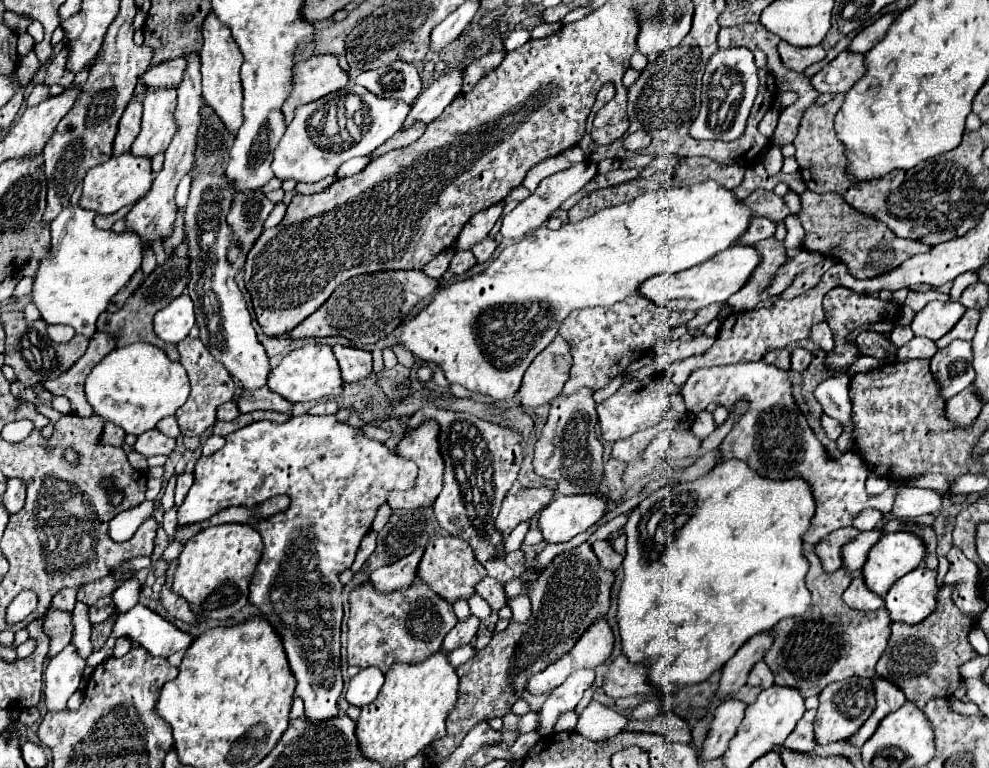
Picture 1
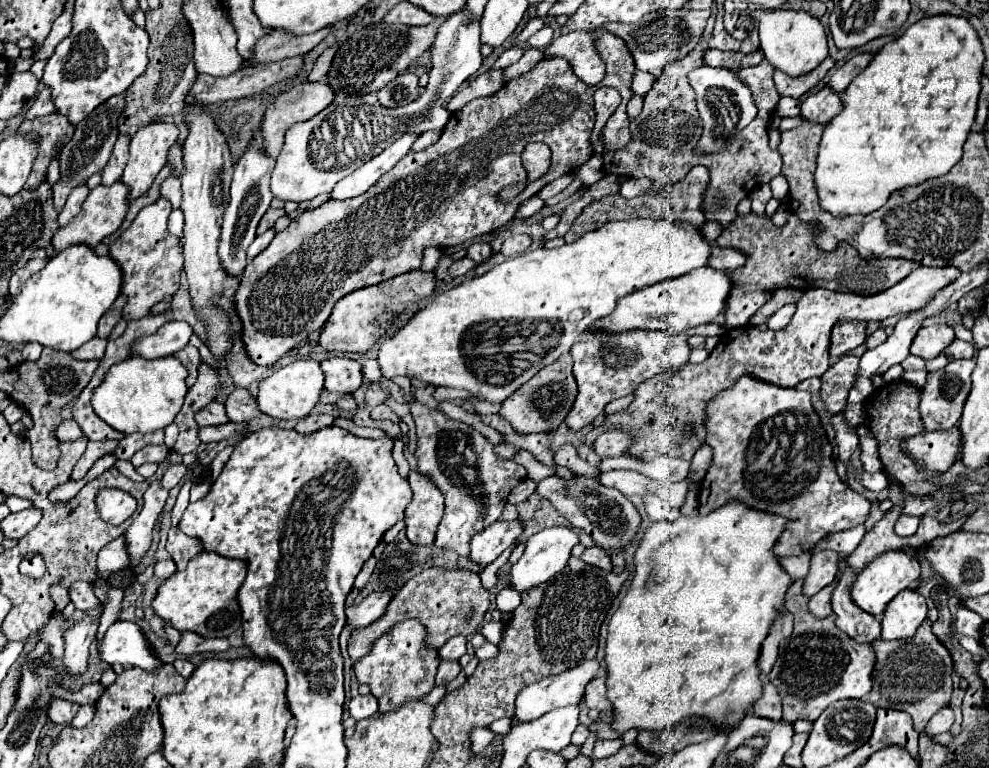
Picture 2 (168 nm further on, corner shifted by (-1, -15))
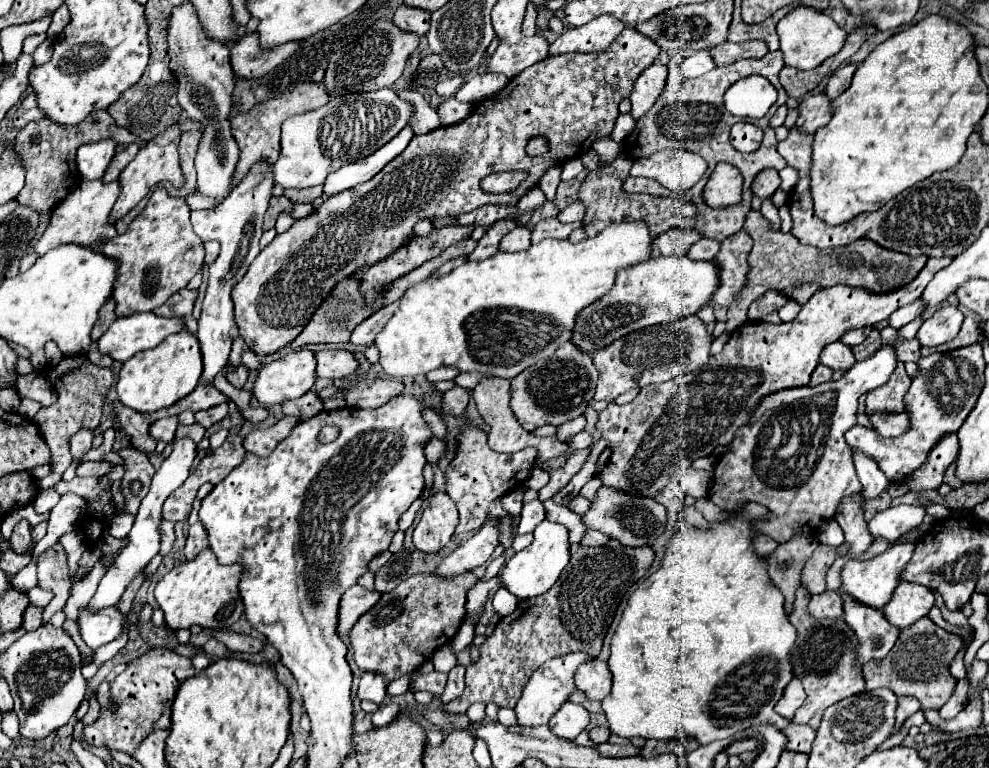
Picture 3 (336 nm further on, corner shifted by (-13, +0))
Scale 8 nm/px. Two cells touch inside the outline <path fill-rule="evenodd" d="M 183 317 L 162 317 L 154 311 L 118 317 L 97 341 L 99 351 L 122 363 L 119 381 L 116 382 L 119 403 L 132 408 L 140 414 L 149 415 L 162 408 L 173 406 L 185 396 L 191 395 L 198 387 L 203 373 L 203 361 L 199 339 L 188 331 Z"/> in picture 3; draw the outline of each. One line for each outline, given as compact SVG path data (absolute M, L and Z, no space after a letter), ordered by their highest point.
M154 311L118 317L99 337L97 347L102 354L112 357L113 361L122 363L139 351L155 348L167 336L188 330L183 319L183 317L162 317L162 315L156 315Z
M188 330L167 336L155 348L139 351L122 362L116 382L119 403L149 415L173 406L198 387L203 373L199 339Z

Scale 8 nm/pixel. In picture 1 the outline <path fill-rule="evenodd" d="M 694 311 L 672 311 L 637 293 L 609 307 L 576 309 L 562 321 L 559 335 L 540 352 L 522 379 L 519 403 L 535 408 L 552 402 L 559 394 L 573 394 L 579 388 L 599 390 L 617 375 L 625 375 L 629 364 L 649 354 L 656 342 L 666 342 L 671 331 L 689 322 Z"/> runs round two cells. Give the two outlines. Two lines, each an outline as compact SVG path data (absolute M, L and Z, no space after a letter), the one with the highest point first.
M639 293L626 297L613 306L581 308L570 312L559 326L559 335L570 346L573 359L562 394L568 396L583 387L599 390L613 376L625 375L631 362L652 352L652 346L656 342L666 342L674 328L689 322L694 315L694 311L669 310Z
M557 335L526 369L516 397L519 403L535 408L552 402L562 393L572 363L570 346Z

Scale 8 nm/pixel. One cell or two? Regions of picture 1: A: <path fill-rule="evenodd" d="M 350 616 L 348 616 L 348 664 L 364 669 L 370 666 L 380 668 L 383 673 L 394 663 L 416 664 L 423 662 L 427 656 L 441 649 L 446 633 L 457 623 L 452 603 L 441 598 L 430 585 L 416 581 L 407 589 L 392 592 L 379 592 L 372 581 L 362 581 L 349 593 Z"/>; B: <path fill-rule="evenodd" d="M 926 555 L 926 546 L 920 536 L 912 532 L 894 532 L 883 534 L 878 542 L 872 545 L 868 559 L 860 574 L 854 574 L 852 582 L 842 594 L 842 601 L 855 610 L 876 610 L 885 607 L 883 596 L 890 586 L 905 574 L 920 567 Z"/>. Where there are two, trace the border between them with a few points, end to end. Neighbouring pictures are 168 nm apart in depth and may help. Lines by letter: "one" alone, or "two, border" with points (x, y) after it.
A: one
B: two, border (860, 573), (865, 585), (882, 596)

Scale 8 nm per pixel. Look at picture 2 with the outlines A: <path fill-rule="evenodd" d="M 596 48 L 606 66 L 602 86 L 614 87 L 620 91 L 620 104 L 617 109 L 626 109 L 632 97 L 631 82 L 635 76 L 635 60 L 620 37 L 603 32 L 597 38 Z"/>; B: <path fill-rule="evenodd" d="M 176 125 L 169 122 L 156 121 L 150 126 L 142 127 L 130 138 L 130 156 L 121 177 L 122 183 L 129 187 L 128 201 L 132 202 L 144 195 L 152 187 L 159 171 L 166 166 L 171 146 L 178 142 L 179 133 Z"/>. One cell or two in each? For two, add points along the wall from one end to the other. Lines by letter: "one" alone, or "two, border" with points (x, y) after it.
A: one
B: one

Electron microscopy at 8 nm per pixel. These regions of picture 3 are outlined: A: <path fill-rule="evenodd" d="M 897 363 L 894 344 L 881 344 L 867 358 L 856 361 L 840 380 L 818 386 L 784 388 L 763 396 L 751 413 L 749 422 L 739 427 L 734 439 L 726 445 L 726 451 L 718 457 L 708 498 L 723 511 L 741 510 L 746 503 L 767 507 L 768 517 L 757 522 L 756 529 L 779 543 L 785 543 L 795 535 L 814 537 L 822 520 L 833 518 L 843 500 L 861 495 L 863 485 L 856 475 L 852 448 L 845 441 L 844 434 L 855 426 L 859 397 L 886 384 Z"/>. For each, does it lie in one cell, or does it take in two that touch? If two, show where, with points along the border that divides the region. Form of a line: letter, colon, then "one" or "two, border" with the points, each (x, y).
A: one

